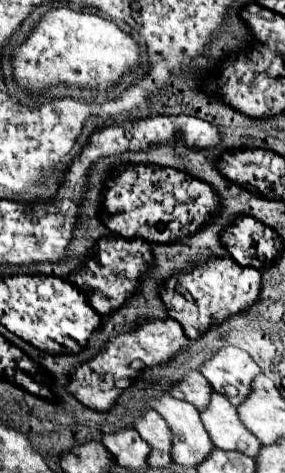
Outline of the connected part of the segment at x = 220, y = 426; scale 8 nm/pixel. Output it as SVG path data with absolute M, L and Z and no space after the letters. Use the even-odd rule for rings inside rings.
M213 391L209 407L201 409L199 415L215 447L225 451L241 451L249 457L257 457L257 451L261 447L259 439L251 431L245 431L245 427L241 427L237 411L225 399L225 395Z

